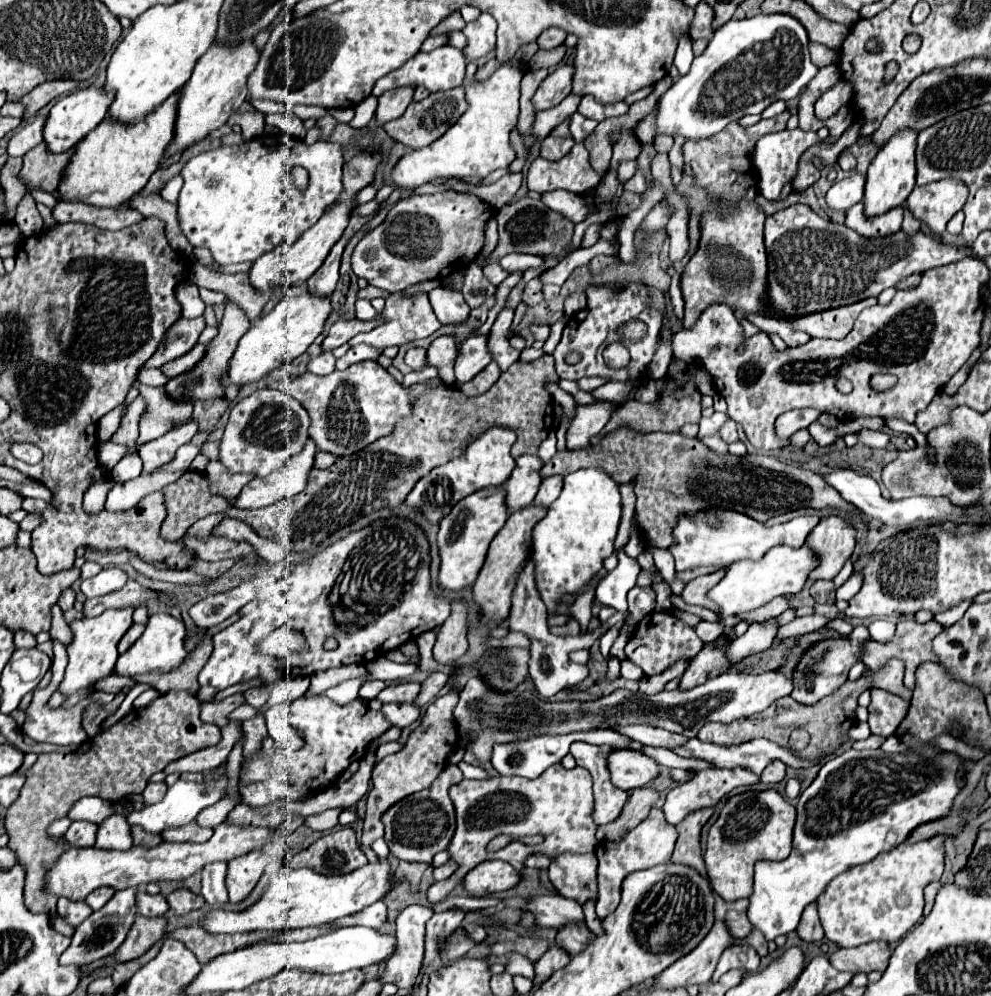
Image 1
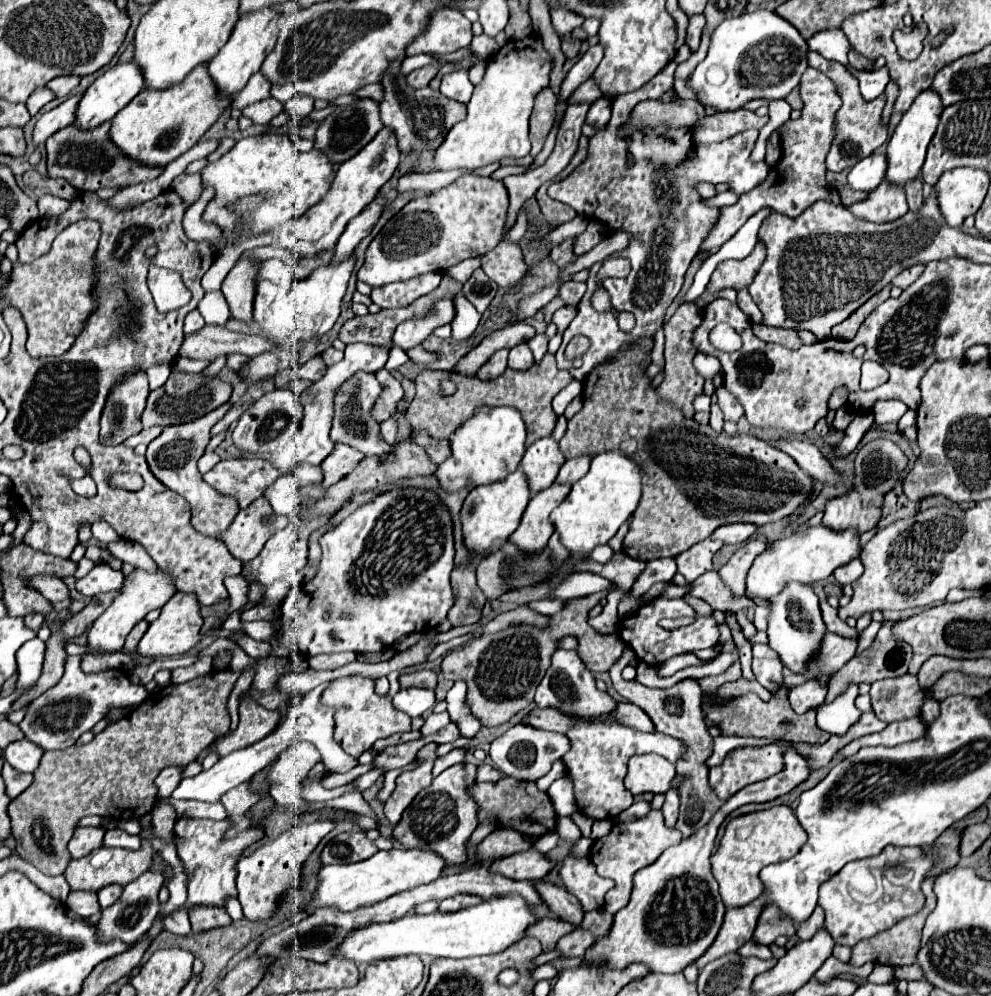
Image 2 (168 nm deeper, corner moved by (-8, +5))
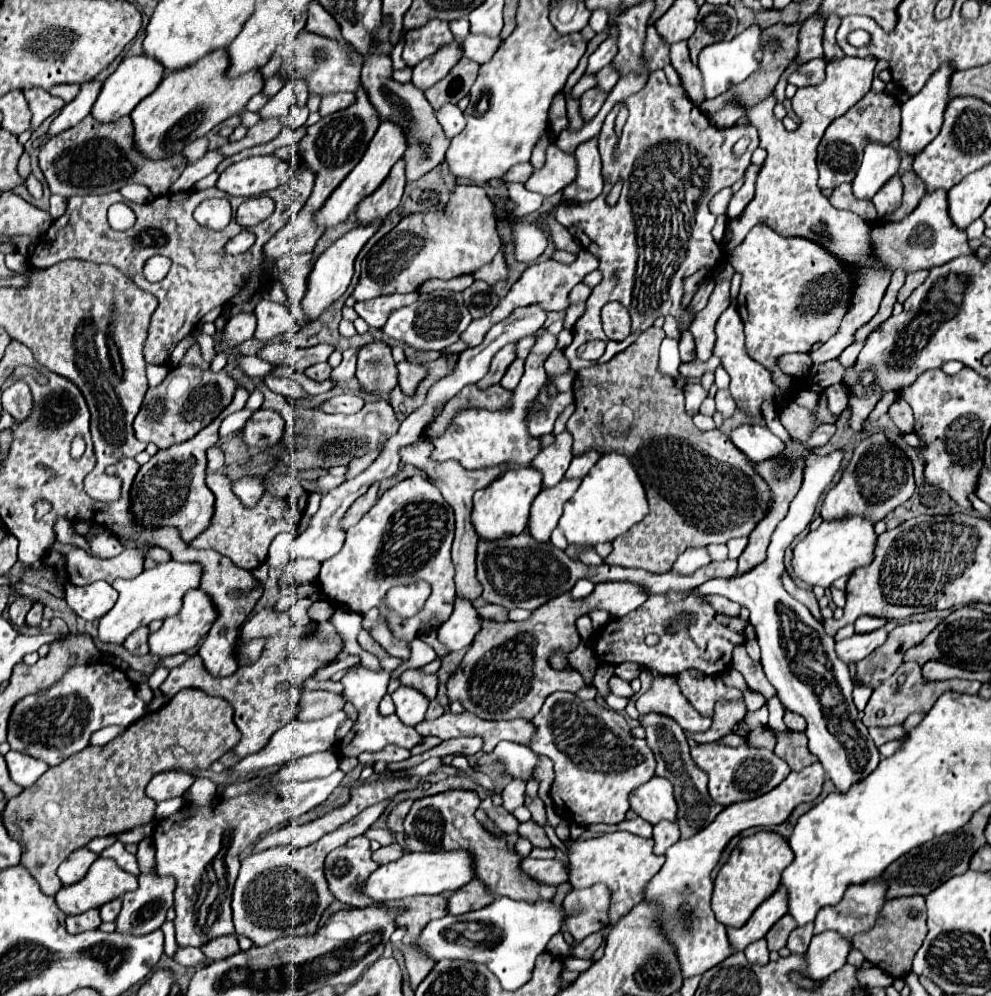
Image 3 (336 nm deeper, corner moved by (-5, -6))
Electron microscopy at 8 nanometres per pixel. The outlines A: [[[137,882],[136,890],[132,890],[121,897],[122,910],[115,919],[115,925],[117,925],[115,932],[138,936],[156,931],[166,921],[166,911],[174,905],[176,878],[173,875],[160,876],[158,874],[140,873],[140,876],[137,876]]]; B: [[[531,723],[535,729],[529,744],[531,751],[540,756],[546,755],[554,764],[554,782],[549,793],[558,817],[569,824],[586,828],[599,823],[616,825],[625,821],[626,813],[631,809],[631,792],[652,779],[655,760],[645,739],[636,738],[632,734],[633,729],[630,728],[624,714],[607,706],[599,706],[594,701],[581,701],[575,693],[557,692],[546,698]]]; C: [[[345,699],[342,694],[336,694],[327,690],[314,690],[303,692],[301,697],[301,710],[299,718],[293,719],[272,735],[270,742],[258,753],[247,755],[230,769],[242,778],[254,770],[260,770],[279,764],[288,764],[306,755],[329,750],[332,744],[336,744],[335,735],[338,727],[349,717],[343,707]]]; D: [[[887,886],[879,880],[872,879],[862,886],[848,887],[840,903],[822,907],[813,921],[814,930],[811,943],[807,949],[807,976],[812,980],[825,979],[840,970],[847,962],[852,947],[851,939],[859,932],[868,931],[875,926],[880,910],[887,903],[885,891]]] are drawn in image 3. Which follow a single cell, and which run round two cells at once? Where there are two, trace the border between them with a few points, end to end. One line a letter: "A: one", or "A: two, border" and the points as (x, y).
A: one
B: one
C: two, border (341, 710), (336, 710), (320, 718), (299, 719)
D: two, border (813, 934), (828, 929), (835, 930), (850, 940)

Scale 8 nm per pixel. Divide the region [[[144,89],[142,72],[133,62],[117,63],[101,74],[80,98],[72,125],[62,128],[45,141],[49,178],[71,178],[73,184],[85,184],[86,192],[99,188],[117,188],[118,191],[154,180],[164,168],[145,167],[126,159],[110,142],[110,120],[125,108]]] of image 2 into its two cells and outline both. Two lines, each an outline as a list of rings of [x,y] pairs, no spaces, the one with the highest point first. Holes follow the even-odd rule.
[[[133,62],[117,63],[101,74],[95,82],[93,82],[80,98],[80,101],[75,109],[74,122],[72,126],[82,130],[93,130],[97,126],[101,126],[125,108],[141,90],[144,89],[144,79],[142,72]]]
[[[110,121],[88,131],[70,125],[49,136],[45,141],[48,177],[71,178],[73,184],[85,184],[85,190],[89,192],[99,188],[117,188],[118,191],[122,191],[124,188],[146,183],[161,175],[164,168],[145,167],[126,159],[110,142],[109,129]]]

